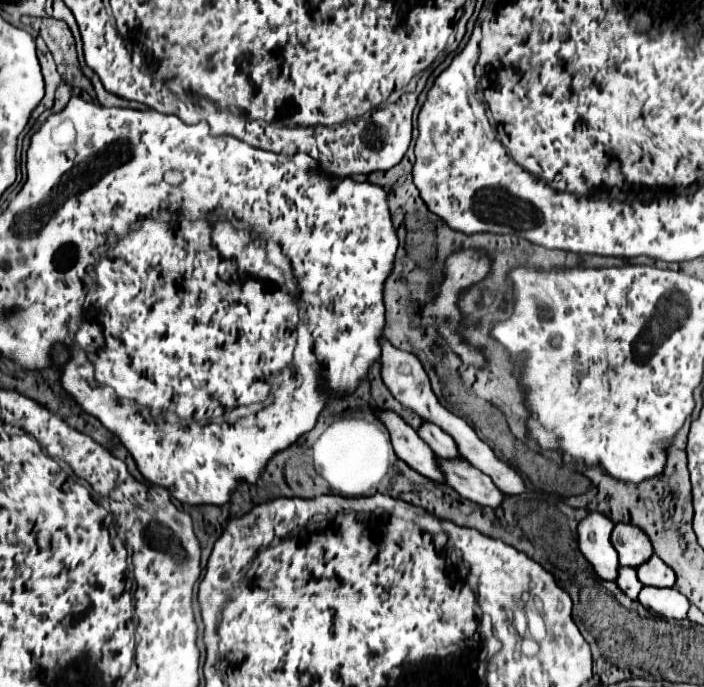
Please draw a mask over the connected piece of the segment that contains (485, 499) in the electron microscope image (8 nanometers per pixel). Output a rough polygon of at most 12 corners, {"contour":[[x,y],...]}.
{"contour":[[442,459],[436,465],[464,499],[500,507],[504,493],[466,459]]}

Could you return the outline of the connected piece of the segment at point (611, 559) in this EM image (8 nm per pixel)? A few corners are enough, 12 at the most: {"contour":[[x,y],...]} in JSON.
{"contour":[[594,511],[578,523],[578,551],[604,581],[618,573],[614,523]]}

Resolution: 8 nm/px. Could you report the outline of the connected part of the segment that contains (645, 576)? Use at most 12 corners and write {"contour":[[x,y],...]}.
{"contour":[[656,555],[636,567],[638,581],[674,587],[672,569]]}

